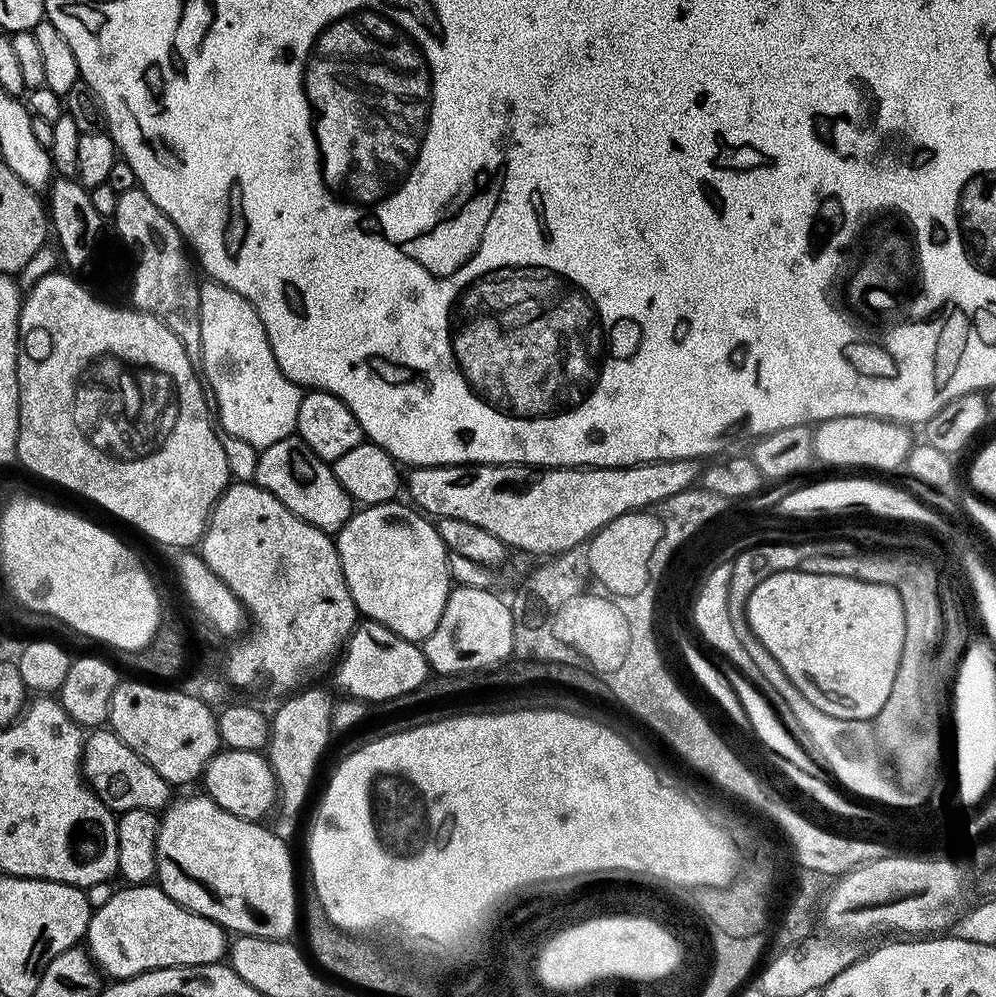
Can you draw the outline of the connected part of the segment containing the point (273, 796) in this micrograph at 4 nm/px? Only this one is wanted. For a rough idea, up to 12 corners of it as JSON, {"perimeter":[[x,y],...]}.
{"perimeter":[[221,750],[203,791],[238,818],[263,821],[278,804],[260,752]]}

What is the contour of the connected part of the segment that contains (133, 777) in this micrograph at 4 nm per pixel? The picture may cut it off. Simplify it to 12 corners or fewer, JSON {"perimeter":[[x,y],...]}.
{"perimeter":[[115,732],[87,733],[84,778],[113,813],[156,812],[170,785]]}

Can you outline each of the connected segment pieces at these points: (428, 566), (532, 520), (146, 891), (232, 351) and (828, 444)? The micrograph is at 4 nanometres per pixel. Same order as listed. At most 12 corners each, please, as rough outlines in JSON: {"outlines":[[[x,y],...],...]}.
{"outlines":[[[407,503],[335,533],[357,613],[422,642],[454,587],[437,525]],[[699,459],[412,468],[421,513],[520,552],[579,549],[693,489]],[[155,883],[92,913],[86,951],[113,981],[219,964],[230,936]],[[200,287],[218,424],[254,449],[296,431],[302,389],[254,306]],[[873,416],[823,421],[817,461],[903,469],[914,439]]]}

